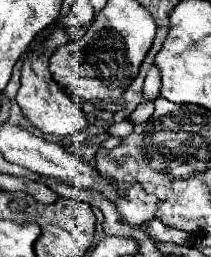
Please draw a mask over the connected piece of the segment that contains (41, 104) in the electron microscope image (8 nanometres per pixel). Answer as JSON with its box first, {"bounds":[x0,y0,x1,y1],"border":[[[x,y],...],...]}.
{"bounds":[17,28,87,136],"border":[[[55,28],[51,38],[43,44],[43,46],[37,46],[29,58],[25,60],[23,64],[23,70],[21,70],[21,88],[17,92],[17,104],[23,112],[23,116],[35,126],[39,128],[43,134],[53,134],[53,136],[73,136],[77,132],[83,132],[87,128],[87,118],[85,114],[81,112],[81,108],[73,102],[73,98],[55,82],[51,80],[51,72],[49,72],[49,66],[47,66],[47,60],[49,56],[53,54],[55,48],[63,46],[69,42],[69,36],[67,36],[67,30],[65,28]]]}

